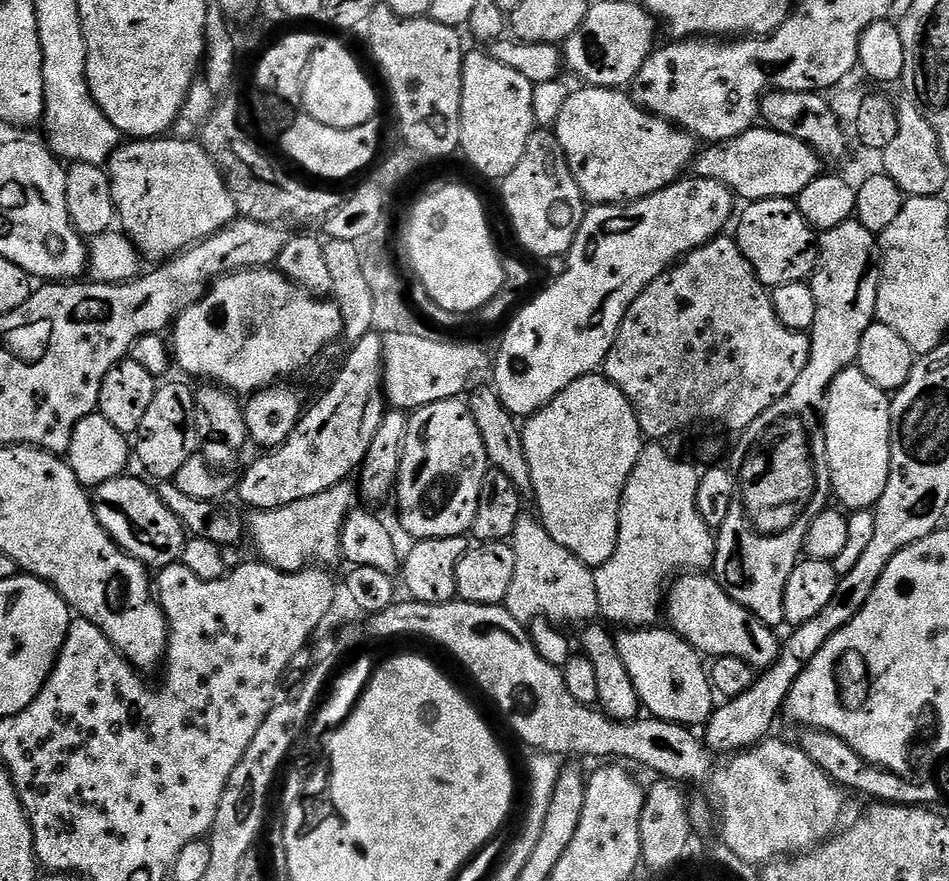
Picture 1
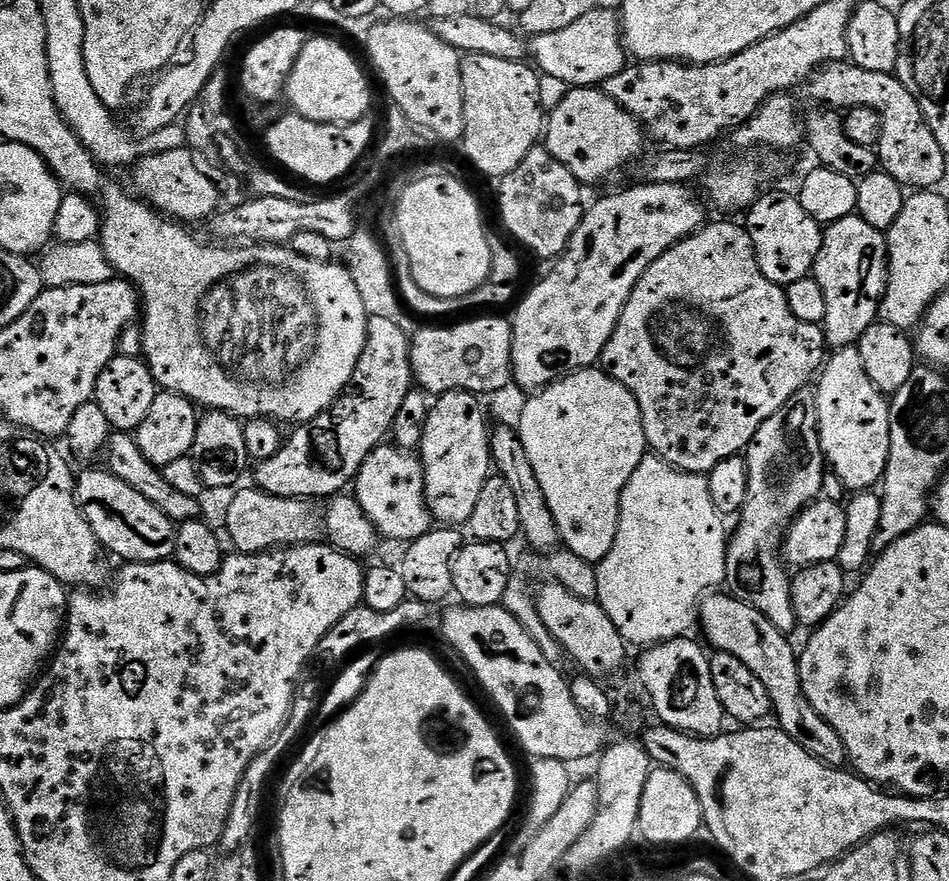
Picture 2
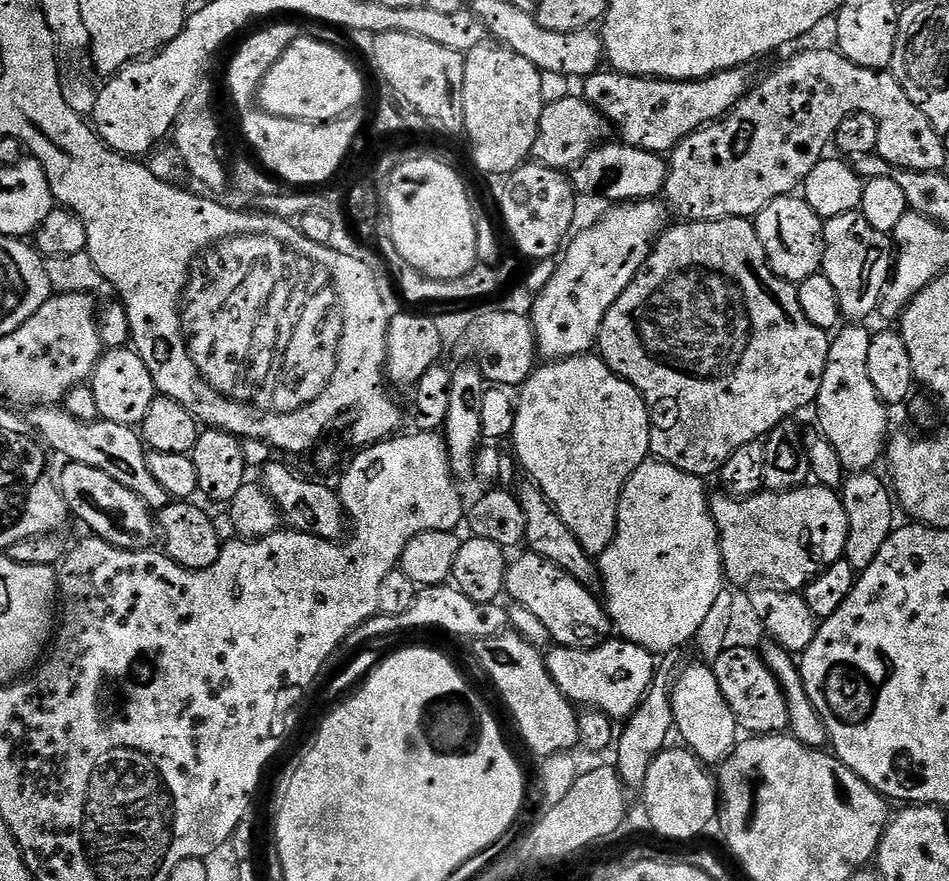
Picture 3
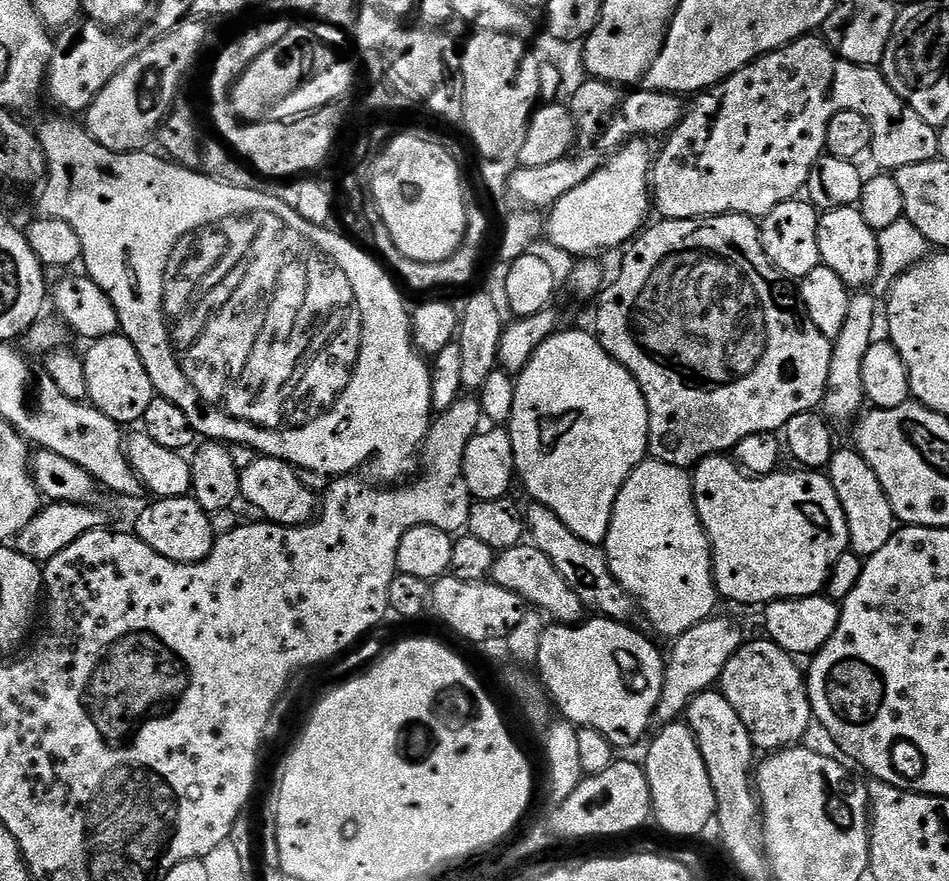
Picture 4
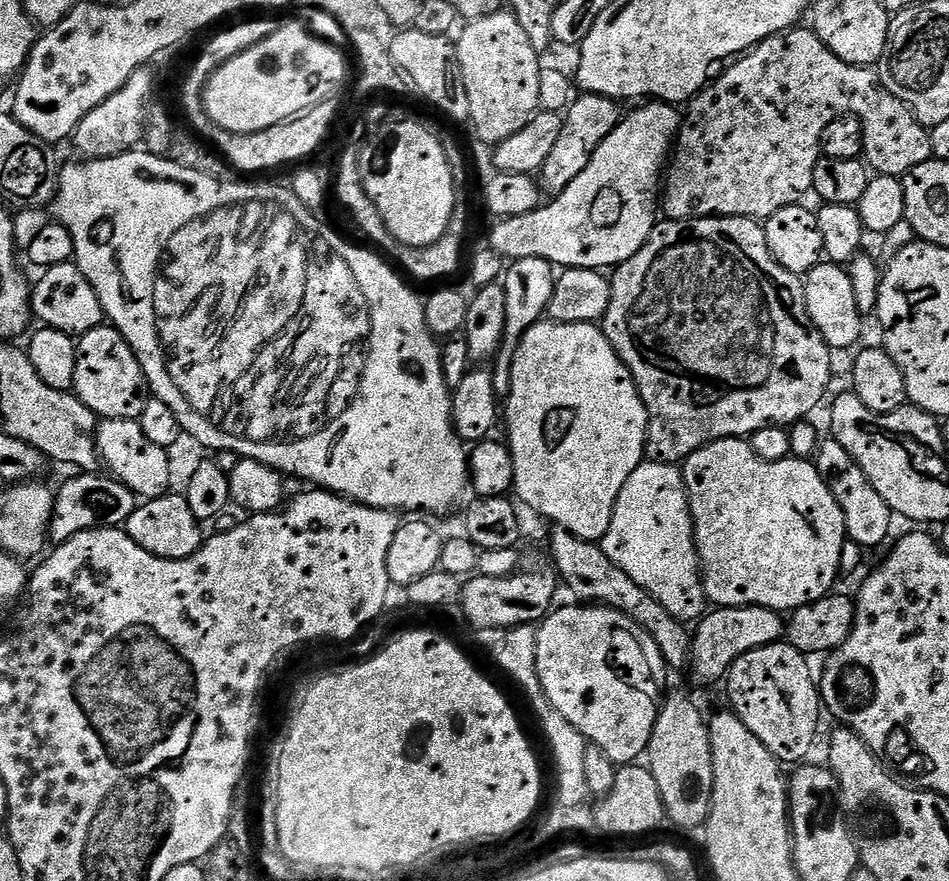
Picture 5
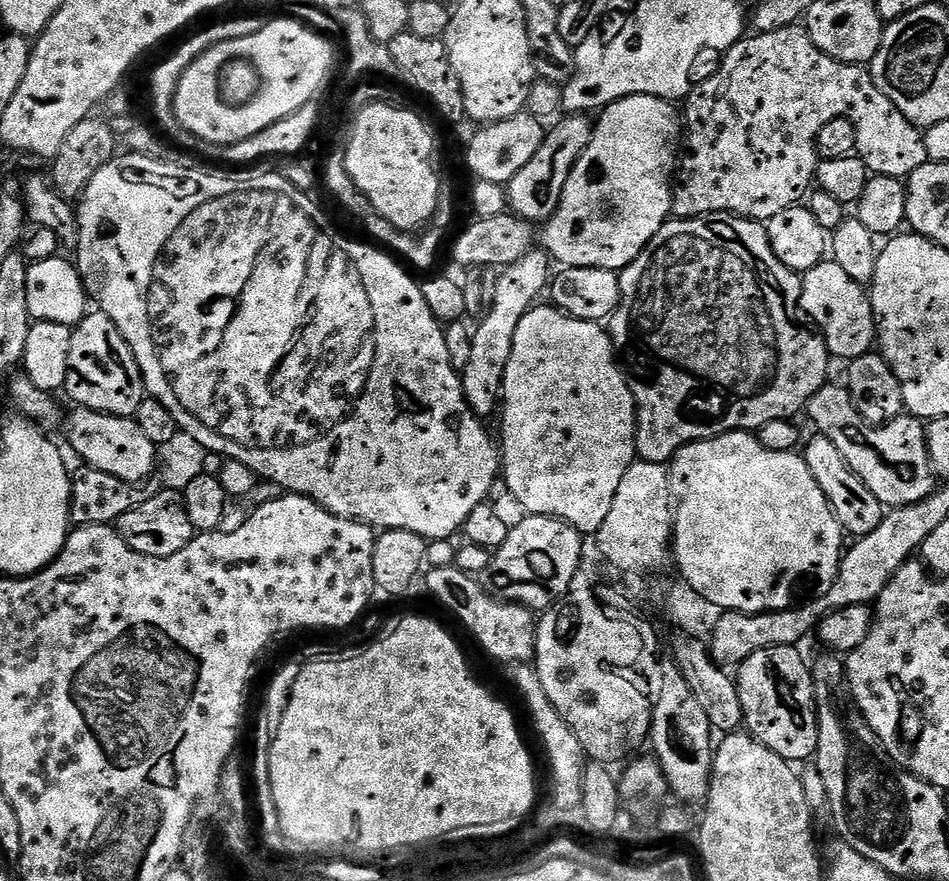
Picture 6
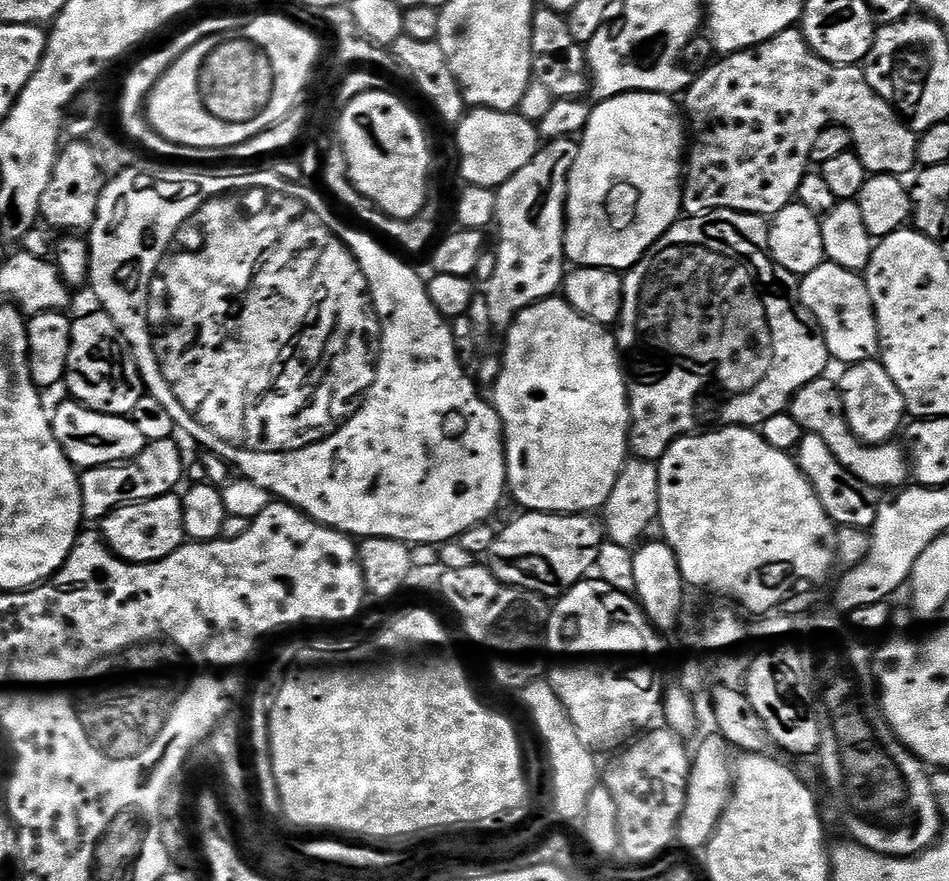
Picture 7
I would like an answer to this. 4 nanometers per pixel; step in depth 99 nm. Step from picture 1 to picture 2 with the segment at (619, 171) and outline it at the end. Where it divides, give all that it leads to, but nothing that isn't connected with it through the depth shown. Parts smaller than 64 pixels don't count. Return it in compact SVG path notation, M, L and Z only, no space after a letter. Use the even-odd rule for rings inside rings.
M599 87L569 88L566 98L551 109L546 120L546 147L581 185L608 180L619 168L645 155L646 133L638 121Z

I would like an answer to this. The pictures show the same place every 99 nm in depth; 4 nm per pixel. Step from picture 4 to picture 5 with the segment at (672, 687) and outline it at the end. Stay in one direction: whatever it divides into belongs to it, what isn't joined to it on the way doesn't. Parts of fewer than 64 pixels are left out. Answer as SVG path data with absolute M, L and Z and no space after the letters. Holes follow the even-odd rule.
M717 607L712 611L695 625L696 632L694 628L691 633L690 672L704 684L712 684L715 680L723 681L734 661L742 658L742 654L750 654L750 650L758 650L762 646L779 644L786 632L785 617L772 608Z

